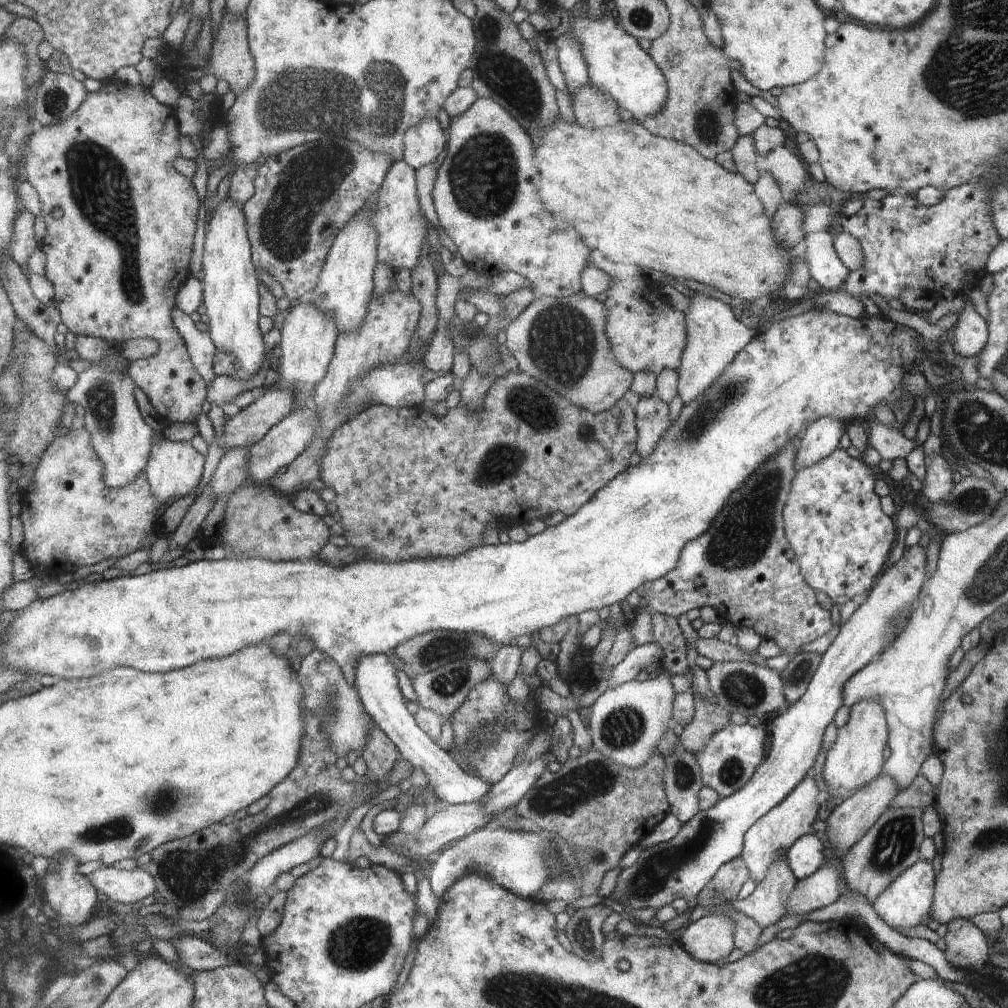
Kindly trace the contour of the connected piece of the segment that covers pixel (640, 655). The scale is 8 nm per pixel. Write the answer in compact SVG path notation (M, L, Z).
M658 643L638 645L631 650L624 660L613 666L607 674L608 687L615 687L623 682L635 679L638 673L648 668L663 656L662 647Z

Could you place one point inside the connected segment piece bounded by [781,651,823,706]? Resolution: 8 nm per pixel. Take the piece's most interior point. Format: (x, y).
(798, 672)

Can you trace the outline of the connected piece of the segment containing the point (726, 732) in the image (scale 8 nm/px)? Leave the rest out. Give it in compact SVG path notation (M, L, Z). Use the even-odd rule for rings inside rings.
M729 723L719 730L708 744L695 756L701 770L703 786L715 790L720 798L737 793L753 778L753 774L765 762L766 732L754 728L754 723L732 726Z

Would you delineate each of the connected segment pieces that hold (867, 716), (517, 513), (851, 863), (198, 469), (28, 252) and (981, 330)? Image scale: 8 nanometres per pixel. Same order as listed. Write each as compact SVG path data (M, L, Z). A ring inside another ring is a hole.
M864 699L851 706L849 721L837 730L837 738L826 754L823 770L824 780L829 786L828 795L832 795L835 788L862 788L866 780L876 779L882 766L882 750L886 746L888 730L886 730L884 707L880 701Z
M521 370L502 372L502 376L495 380L484 395L483 403L477 411L469 411L462 403L458 403L456 407L448 409L443 416L424 409L418 412L418 418L416 418L416 408L411 407L392 408L372 405L362 409L329 438L328 449L321 458L320 478L326 486L329 497L336 503L343 528L342 535L346 538L348 545L363 551L364 558L379 563L397 563L416 559L451 559L484 545L485 530L494 519L500 528L514 524L522 526L525 523L534 522L536 518L544 520L554 512L569 517L581 510L582 506L585 506L602 488L610 484L614 477L628 469L630 456L636 450L637 418L634 418L634 406L637 406L637 401L638 396L632 390L626 391L626 396L621 398L612 409L593 413L581 409L554 389L546 386L545 382L540 382Z
M920 807L886 809L870 830L843 856L847 888L862 895L872 905L899 874L920 860L919 848L925 837L921 821L923 814Z
M165 436L153 448L146 472L149 474L149 481L159 505L161 508L168 508L179 498L188 496L200 484L200 480L204 476L204 468L206 468L206 455L197 450L191 441L179 442Z
M23 209L17 218L17 232L12 243L12 255L28 272L28 260L41 244L37 237L37 216Z
M964 295L967 304L963 312L959 315L958 326L954 332L954 343L950 347L950 352L956 356L976 356L984 346L988 338L988 330L986 330L986 322L978 316L978 312L972 308Z

